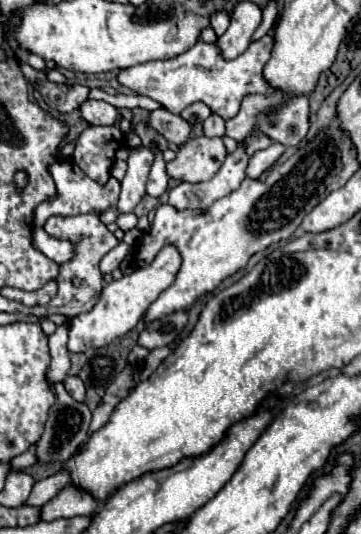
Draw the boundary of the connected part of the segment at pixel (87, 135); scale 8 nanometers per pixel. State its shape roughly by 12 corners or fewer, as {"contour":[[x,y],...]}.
{"contour":[[87,126],[73,162],[105,184],[125,136],[117,126]]}

